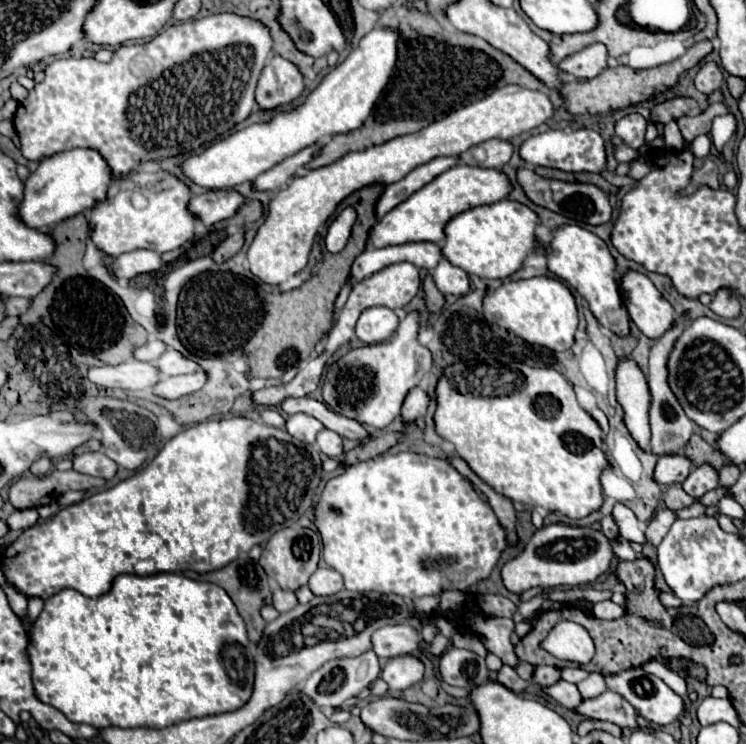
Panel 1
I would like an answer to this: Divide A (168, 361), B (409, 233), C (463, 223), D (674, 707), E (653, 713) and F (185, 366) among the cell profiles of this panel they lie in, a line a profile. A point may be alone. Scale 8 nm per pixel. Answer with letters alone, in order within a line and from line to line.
A F
B
C
D E

